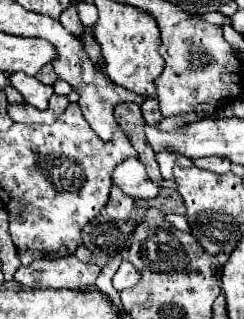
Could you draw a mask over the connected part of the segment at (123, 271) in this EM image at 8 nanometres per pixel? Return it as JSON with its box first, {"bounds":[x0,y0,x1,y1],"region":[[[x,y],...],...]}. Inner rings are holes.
{"bounds":[113,260,141,292],"region":[[[125,260],[125,262],[121,262],[119,272],[115,272],[115,276],[113,276],[113,286],[115,286],[115,290],[121,292],[125,288],[135,286],[139,280],[141,280],[141,272],[137,272],[137,268],[133,268],[133,264],[129,264]]]}

